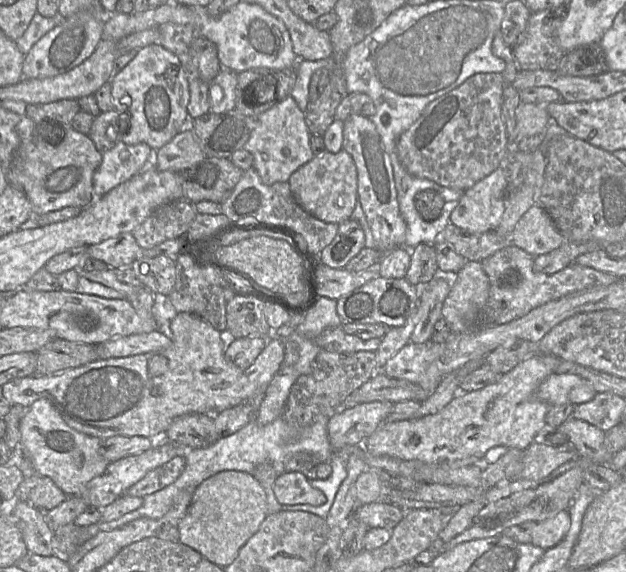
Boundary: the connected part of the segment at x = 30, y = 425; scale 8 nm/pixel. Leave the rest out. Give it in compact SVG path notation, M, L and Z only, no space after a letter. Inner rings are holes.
M37 399L20 421L20 442L41 477L49 477L68 496L79 495L87 483L102 474L109 462L101 455L102 440L68 426L53 404Z

